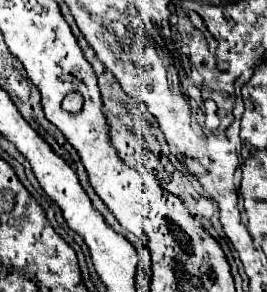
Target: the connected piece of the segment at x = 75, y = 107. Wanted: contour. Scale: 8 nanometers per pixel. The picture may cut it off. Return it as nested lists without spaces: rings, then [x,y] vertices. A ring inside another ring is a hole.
[[[69,93],[65,99],[63,99],[63,109],[65,111],[69,111],[69,113],[79,113],[81,111],[81,105],[83,105],[83,99],[81,99],[81,95],[77,95],[77,93]]]

